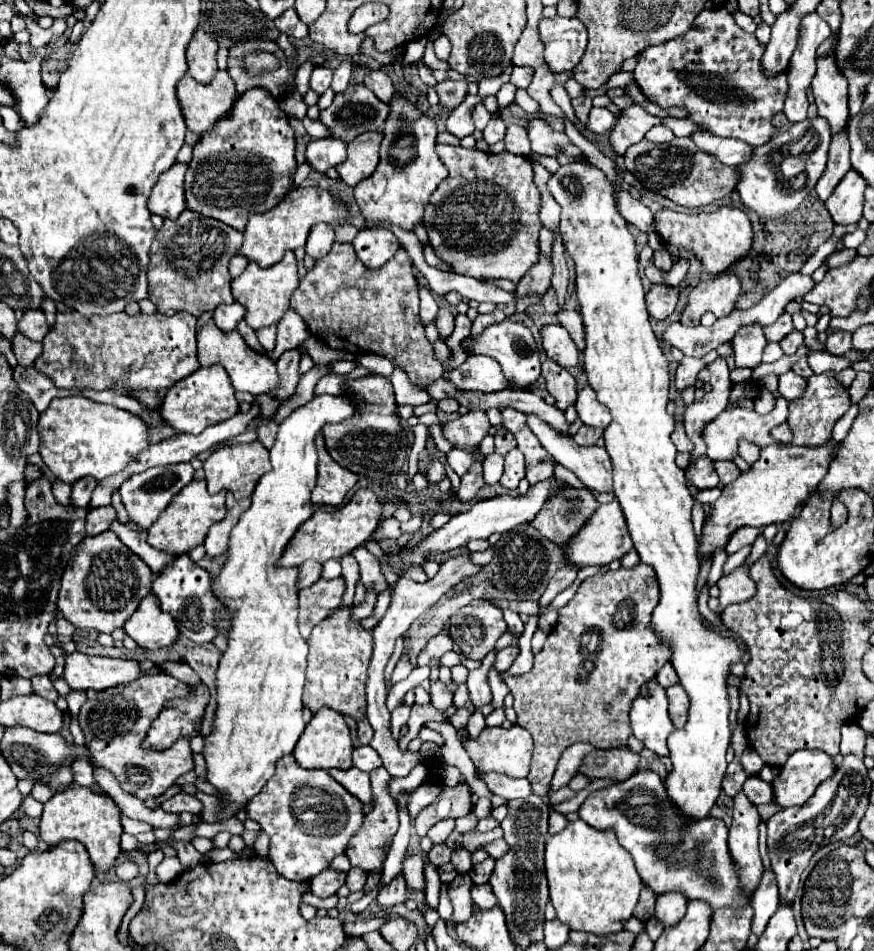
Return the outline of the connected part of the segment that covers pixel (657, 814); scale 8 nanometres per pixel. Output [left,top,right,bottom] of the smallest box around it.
[578,772,746,910]

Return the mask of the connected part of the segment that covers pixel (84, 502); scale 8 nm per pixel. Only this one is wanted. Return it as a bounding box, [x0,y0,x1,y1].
[72,478,96,508]

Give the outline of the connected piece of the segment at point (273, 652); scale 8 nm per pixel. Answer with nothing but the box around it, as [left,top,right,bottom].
[202,396,356,822]

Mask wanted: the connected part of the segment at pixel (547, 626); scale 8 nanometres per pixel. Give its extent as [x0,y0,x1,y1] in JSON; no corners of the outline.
[540,608,558,630]

